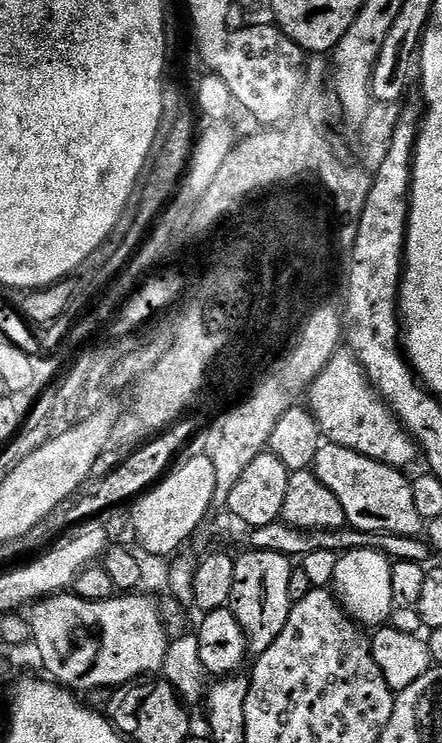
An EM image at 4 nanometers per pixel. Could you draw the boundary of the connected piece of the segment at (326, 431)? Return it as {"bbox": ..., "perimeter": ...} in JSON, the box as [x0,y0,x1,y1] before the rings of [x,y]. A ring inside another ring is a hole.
{"bbox":[310,350,422,470],"perimeter":[[[340,350],[333,356],[332,361],[322,370],[322,374],[312,383],[310,389],[310,411],[316,417],[320,424],[321,433],[331,443],[342,446],[346,450],[354,450],[371,460],[382,462],[391,468],[408,470],[408,467],[415,462],[416,456],[421,455],[422,449],[415,436],[404,427],[399,416],[393,412],[392,407],[388,405],[387,400],[376,391],[372,381],[368,379],[368,374],[364,370],[364,365],[360,359],[351,351]]]}

